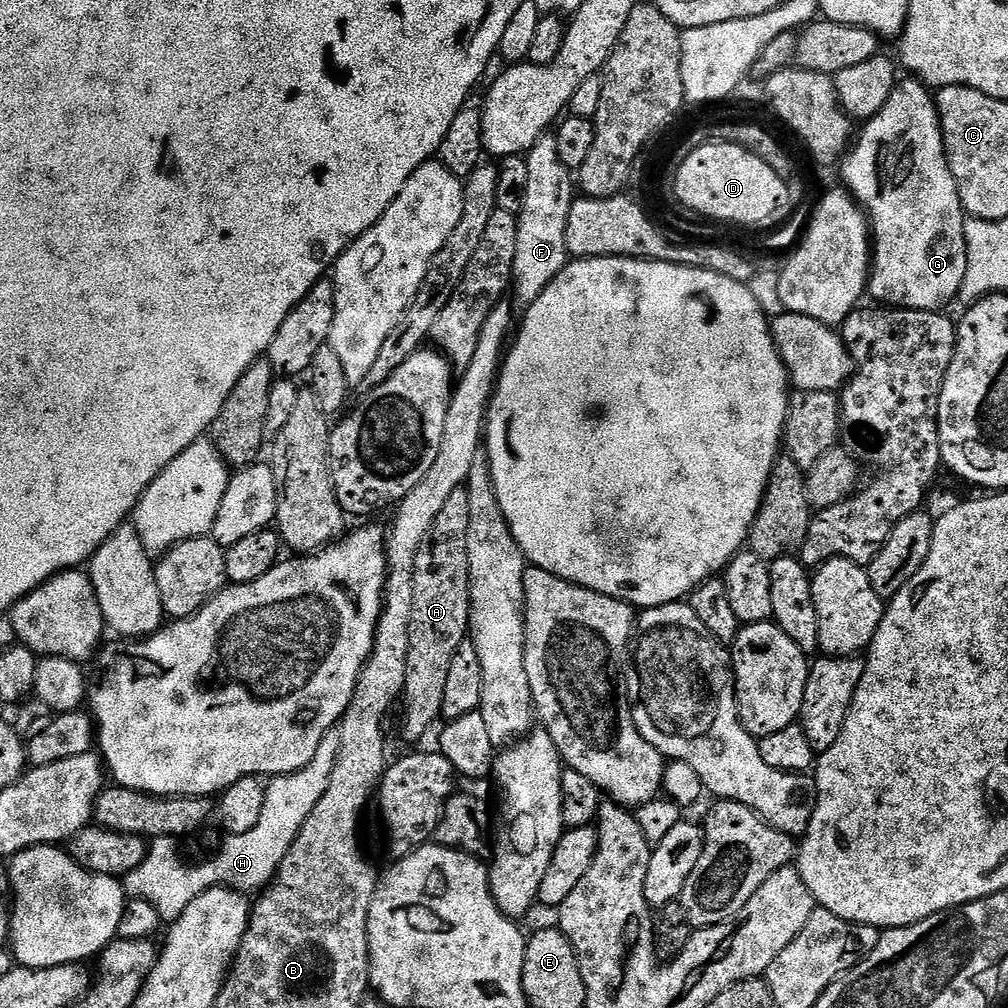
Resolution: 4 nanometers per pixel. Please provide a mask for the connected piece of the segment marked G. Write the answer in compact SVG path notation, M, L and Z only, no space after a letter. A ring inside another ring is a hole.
M904 79L897 83L894 94L890 94L890 102L886 102L886 106L882 106L882 110L878 110L878 114L874 114L871 120L861 127L864 128L861 132L859 129L854 143L849 147L842 160L842 169L844 168L842 184L851 193L855 202L867 213L868 222L871 225L871 272L868 275L867 295L869 297L872 295L876 299L873 301L884 306L906 308L913 312L938 312L947 309L947 304L959 297L962 290L962 278L966 276L966 234L964 233L966 213L960 201L956 179L950 170L948 155L944 149L940 111L936 109L933 93L923 80Z

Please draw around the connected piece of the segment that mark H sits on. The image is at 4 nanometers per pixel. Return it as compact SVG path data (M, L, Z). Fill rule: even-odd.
M335 731L327 732L318 746L318 754L314 754L314 758L302 766L302 770L285 776L273 776L267 781L258 824L241 836L229 835L216 856L201 864L187 864L176 845L179 843L173 837L155 837L148 844L148 853L144 855L143 862L122 878L125 893L137 900L150 902L150 906L158 910L161 921L171 922L208 888L235 888L237 892L252 894L271 884L273 876L280 869L282 858L286 858L290 846L294 846L294 838L298 838L306 818L310 818L310 810L314 810L314 806L318 806L318 798L326 794L326 786L330 786L330 774L339 753L339 735Z

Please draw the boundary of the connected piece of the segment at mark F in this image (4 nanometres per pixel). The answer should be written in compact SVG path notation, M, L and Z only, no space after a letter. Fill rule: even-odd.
M545 134L526 154L529 177L524 205L518 213L518 250L514 250L511 291L516 291L517 305L527 306L537 300L554 282L556 275L570 262L566 246L566 222L574 199L574 176L558 158L555 135Z

